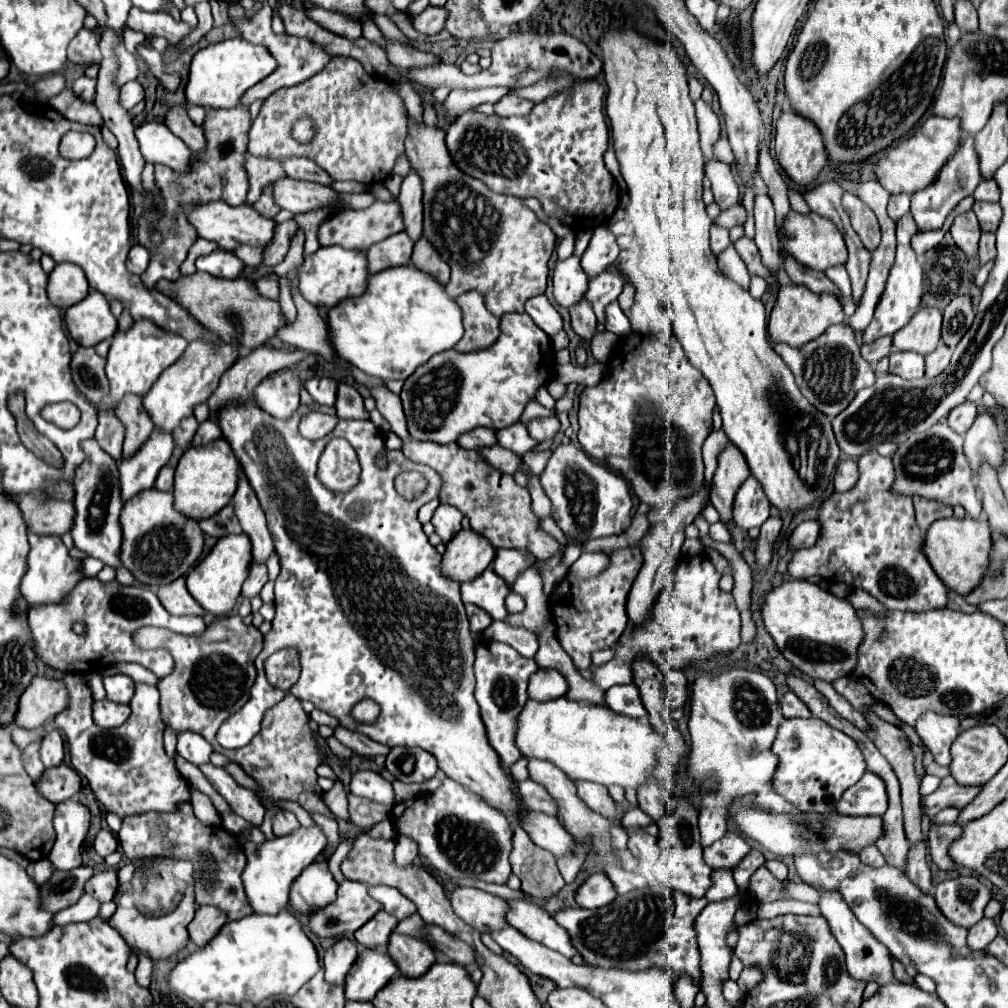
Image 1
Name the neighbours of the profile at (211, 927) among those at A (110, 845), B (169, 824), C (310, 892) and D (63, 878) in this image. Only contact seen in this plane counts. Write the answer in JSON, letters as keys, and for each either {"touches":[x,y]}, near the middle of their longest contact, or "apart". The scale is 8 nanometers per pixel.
{"A":"apart","B":{"touches":[216,907]},"C":"apart","D":"apart"}

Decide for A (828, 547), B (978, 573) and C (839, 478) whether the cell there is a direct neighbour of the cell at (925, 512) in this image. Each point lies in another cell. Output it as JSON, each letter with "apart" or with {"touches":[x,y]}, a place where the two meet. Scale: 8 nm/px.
{"A":{"touches":[915,518]},"B":{"touches":[936,521]},"C":"apart"}

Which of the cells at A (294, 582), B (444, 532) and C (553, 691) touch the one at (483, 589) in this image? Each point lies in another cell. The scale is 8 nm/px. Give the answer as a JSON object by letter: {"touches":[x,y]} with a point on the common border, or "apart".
{"A":{"touches":[460,595]},"B":"apart","C":"apart"}

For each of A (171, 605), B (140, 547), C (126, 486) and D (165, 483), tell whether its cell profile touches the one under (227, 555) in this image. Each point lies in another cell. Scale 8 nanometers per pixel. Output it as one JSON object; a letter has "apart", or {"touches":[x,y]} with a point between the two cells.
{"A":{"touches":[193,596]},"B":{"touches":[192,567]},"C":"apart","D":"apart"}

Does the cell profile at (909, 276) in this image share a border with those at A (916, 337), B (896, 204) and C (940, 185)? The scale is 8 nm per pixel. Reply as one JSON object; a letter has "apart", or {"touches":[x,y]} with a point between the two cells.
{"A":{"touches":[906,323]},"B":{"touches":[901,216]},"C":{"touches":[914,221]}}

